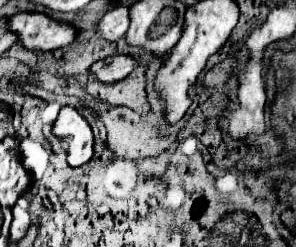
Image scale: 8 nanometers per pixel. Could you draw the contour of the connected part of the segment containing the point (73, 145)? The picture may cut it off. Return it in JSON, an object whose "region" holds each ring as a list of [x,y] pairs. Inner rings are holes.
{"region":[[[64,106],[52,126],[52,134],[58,136],[60,140],[68,140],[66,152],[68,152],[68,166],[76,168],[82,166],[86,162],[90,162],[94,150],[94,138],[92,138],[92,130],[88,126],[88,122],[76,112],[76,108],[72,106]]]}

